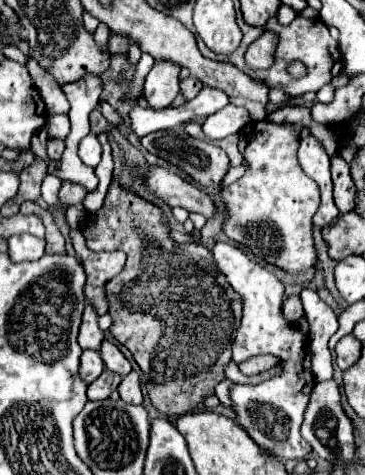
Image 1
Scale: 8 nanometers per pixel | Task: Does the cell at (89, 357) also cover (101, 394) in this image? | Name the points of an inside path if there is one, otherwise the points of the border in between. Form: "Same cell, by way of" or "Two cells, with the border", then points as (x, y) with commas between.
Two cells, with the border (88, 385), (92, 384), (103, 373), (103, 370), (105, 368)

